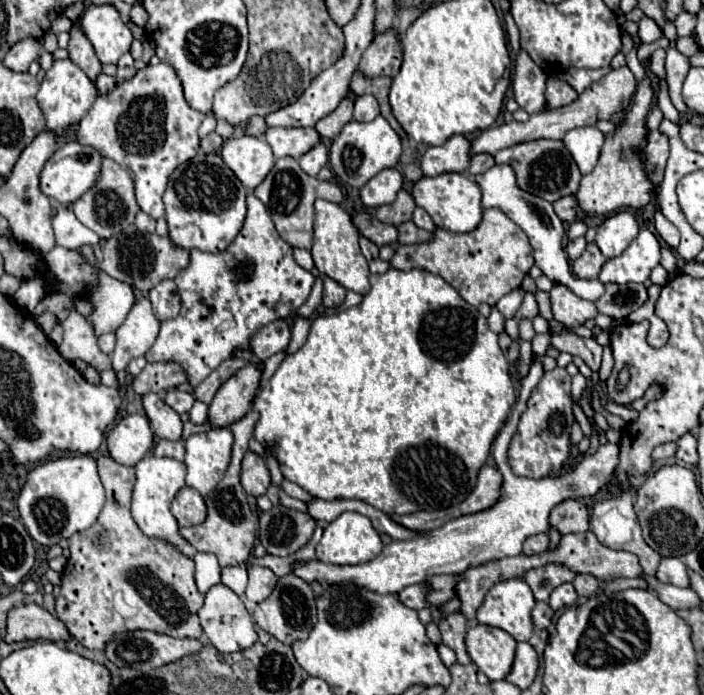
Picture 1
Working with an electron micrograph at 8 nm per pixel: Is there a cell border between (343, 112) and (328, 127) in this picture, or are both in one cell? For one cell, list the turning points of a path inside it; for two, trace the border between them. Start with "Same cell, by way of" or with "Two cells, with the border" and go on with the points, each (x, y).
Same cell, by way of (335, 120)

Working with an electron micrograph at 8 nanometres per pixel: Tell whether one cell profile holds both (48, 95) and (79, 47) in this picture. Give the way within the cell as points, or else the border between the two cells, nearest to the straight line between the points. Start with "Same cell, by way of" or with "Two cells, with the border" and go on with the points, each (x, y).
Two cells, with the border (69, 58), (74, 65), (77, 65), (86, 73), (87, 78), (91, 82), (95, 82)

